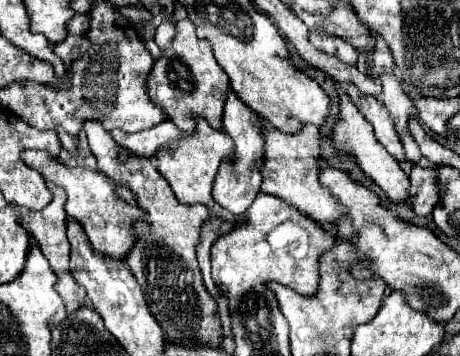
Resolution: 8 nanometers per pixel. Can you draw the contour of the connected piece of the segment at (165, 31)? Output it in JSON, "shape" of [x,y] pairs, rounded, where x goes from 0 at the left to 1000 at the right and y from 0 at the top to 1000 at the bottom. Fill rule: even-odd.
{"shape":[[[350,62],[350,73],[341,79],[337,107],[341,107],[341,124],[346,124],[350,135],[363,129],[363,118],[376,107],[376,84],[372,84],[372,73],[363,73],[363,62]]]}

